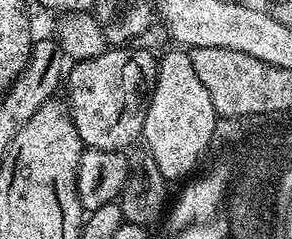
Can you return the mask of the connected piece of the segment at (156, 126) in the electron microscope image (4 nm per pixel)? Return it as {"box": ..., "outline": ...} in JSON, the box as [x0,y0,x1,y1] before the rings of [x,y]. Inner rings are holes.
{"box":[141,48,216,179],"outline":[[[182,48],[160,56],[155,82],[159,89],[151,106],[149,119],[144,119],[141,137],[149,137],[155,157],[166,174],[166,178],[175,179],[196,170],[197,163],[191,159],[183,159],[183,155],[196,155],[198,159],[206,152],[205,149],[215,139],[214,125],[216,115],[211,110],[209,89],[201,84],[197,77],[196,67],[190,54]]]}

